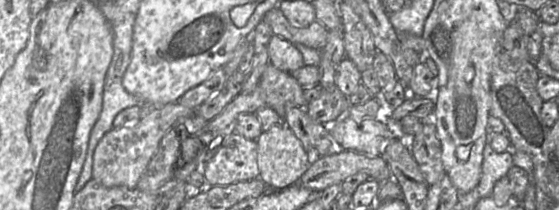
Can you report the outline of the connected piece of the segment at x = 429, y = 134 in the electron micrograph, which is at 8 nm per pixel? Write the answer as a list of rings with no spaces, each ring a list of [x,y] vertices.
[[[423,122],[422,130],[414,135],[413,143],[407,144],[407,147],[411,150],[412,156],[429,186],[438,182],[446,174],[441,158],[441,142],[437,136],[435,124]]]

